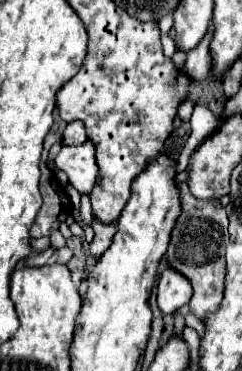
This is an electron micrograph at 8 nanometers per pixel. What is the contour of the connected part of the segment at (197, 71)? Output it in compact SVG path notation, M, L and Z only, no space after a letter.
M213 26L207 30L205 38L197 44L197 50L189 50L187 62L185 62L185 72L189 74L191 80L203 80L209 70L211 70L211 54L209 54L209 44L213 36Z

